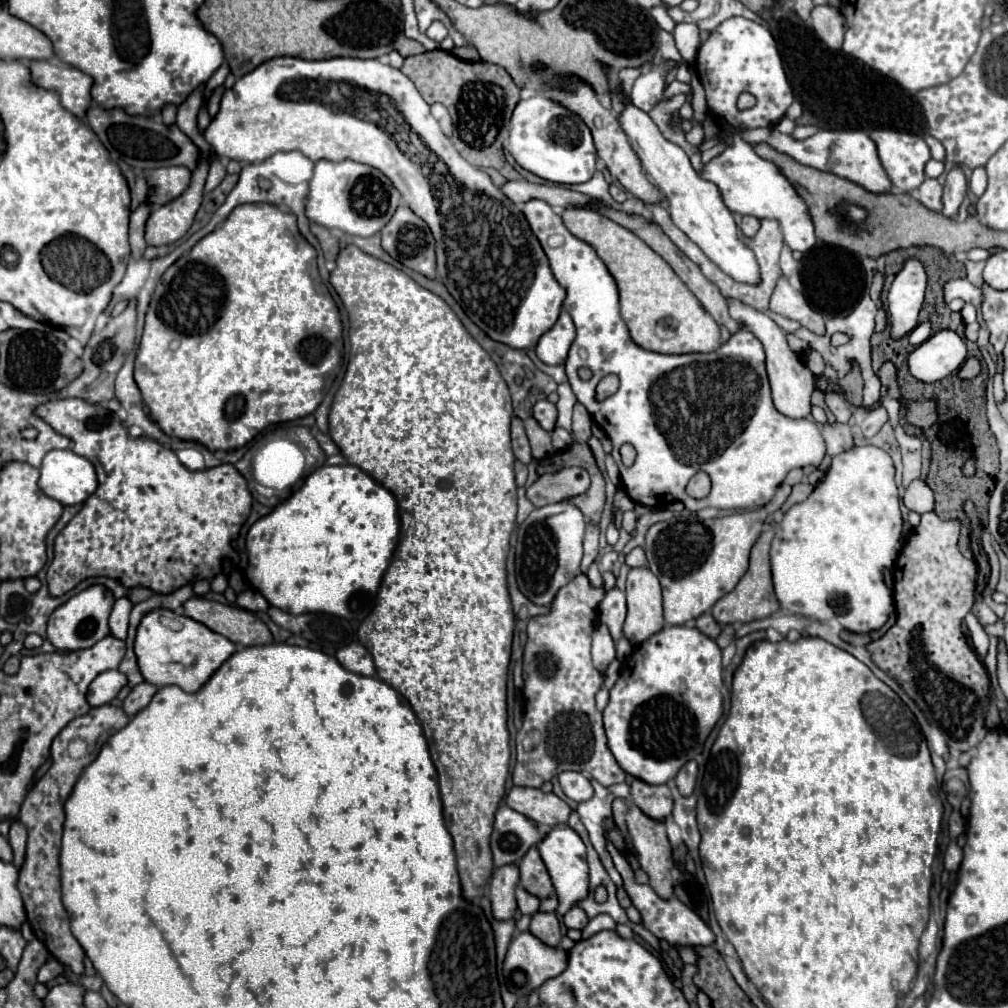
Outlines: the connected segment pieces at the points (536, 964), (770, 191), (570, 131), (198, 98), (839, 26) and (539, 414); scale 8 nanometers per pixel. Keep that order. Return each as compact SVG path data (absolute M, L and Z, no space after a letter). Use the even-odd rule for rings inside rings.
M529 931L513 937L503 963L503 975L509 981L509 991L515 993L517 997L529 995L531 991L539 989L545 981L561 975L565 969L567 969L567 953L561 947L549 949L549 945L541 945L541 941L537 941L537 937L533 937L533 933Z
M733 135L733 145L705 163L701 177L713 181L719 187L725 205L733 213L779 221L783 239L793 251L805 253L815 247L815 225L809 217L809 207L805 205L805 201L801 201L801 197L797 197L797 189L789 185L789 179L781 173L781 169L777 169L777 165L773 165L771 161L759 157L753 149L753 143L741 139L741 135Z
M547 97L519 101L509 131L507 151L527 171L553 183L585 183L593 177L593 137L589 127L565 107Z
M203 85L193 91L177 109L177 127L189 135L193 139L193 143L201 149L201 157L207 157L209 153L209 143L205 141L205 137L199 133L197 129L197 113L203 105Z
M819 5L811 11L811 27L829 49L841 49L845 35L845 19L839 9Z
M543 399L543 401L537 401L537 405L533 405L533 417L545 431L551 433L555 429L555 421L557 421L557 409L553 403Z

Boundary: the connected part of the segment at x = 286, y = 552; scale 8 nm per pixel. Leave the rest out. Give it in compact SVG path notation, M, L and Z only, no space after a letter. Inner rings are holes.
M323 465L319 469L315 469L303 483L303 487L293 493L285 503L277 505L269 515L261 517L247 533L247 557L249 557L249 567L245 571L247 581L253 585L253 589L257 589L267 601L269 605L285 611L285 613L293 613L293 615L301 615L301 613L329 613L329 615L337 615L343 619L355 619L355 621L363 621L375 605L375 597L377 597L377 589L381 583L381 577L385 575L385 569L389 567L389 561L393 557L393 551L397 547L397 537L399 537L399 515L397 515L397 503L393 499L393 495L379 485L375 479L371 479L367 473L363 473L359 467L355 465Z

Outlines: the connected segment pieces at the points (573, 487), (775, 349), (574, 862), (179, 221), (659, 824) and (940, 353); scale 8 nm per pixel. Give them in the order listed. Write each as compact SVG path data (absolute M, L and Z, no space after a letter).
M575 467L575 471L563 471L557 475L539 477L537 485L529 487L529 495L535 501L539 501L533 505L549 505L585 493L587 487L589 487L589 473L581 467Z
M729 301L729 315L735 321L741 321L749 331L755 333L755 337L763 343L765 353L767 353L767 373L769 373L769 383L773 391L773 403L779 413L791 419L805 419L811 415L811 393L815 391L815 375L809 371L809 367L789 349L785 331L767 315L739 303L739 301Z
M553 827L543 841L537 845L541 859L551 875L555 893L559 895L559 907L557 907L557 915L563 917L579 899L587 897L589 893L589 879L587 879L587 861L585 861L585 843L581 841L579 833L573 831L571 827Z
M201 161L193 171L193 181L189 189L185 189L181 197L177 197L177 201L171 201L169 205L161 205L151 211L145 227L145 241L149 245L159 247L175 243L189 231L203 199L207 171L209 163Z
M615 799L613 801L613 819L617 825L625 823L627 833L631 835L633 849L637 853L641 869L649 875L649 885L651 889L661 897L669 899L673 895L673 881L671 881L671 869L673 869L673 855L671 855L671 843L667 839L667 829L665 821L655 821L649 815L645 815L631 799Z
M937 331L909 355L909 373L925 383L941 381L963 365L965 353L965 341L955 331Z

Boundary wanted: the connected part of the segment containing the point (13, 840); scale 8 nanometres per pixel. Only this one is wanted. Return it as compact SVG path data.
M13 821L11 825L11 831L9 831L9 843L13 847L13 865L15 867L21 867L23 861L25 861L25 843L27 843L27 829L19 823L19 821Z

